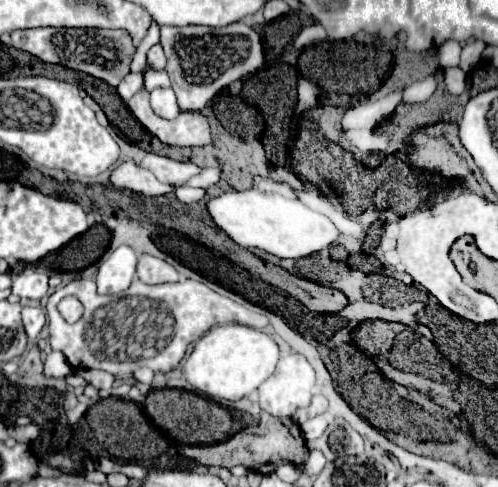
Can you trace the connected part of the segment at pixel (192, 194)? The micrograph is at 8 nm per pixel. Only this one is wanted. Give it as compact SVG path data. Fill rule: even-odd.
M177 184L179 186L171 186L171 192L173 192L177 199L184 204L197 203L203 200L206 196L206 189L193 188L186 186L186 184Z

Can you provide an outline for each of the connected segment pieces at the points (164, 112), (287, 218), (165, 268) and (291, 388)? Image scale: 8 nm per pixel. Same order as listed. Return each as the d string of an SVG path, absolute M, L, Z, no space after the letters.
M155 88L151 92L151 108L155 110L157 116L167 120L175 118L181 112L175 100L175 92L171 88Z
M281 182L274 190L229 190L207 202L207 210L217 224L237 246L259 248L279 258L305 258L323 248L331 248L339 233L361 238L363 229L347 215L342 205L324 201L314 192L297 190Z
M145 254L139 258L137 278L145 284L165 284L165 282L177 282L179 274L175 268L171 268L171 264Z
M301 354L283 356L277 362L275 374L259 386L259 404L265 412L269 412L273 416L293 416L299 408L309 406L311 396L313 396L311 394L313 384L315 384L315 370L305 360L305 356L301 356Z

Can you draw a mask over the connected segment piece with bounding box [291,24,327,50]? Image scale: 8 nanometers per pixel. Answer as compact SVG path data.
M311 24L311 26L307 26L307 28L303 28L299 32L299 36L291 44L291 50L299 50L299 48L305 48L305 46L309 46L313 42L325 40L325 36L327 34L325 34L325 28L321 24Z

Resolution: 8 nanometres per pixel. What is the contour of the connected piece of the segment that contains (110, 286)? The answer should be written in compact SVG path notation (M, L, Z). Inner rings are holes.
M119 246L101 266L97 274L99 294L119 294L125 292L135 276L137 254L129 246Z

